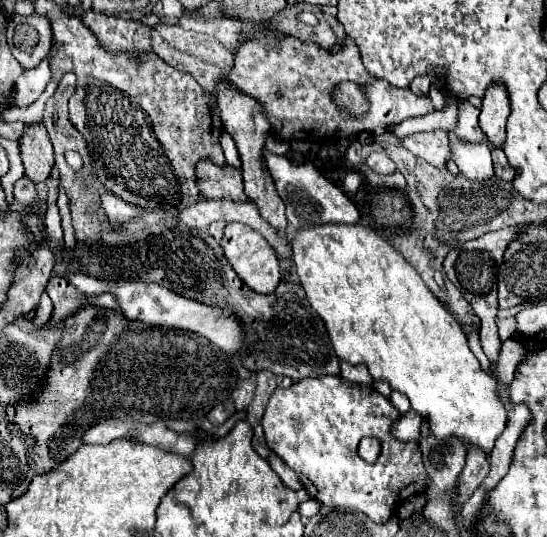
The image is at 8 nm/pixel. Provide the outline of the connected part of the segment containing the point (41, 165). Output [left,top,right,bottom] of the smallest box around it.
[18,122,54,182]

